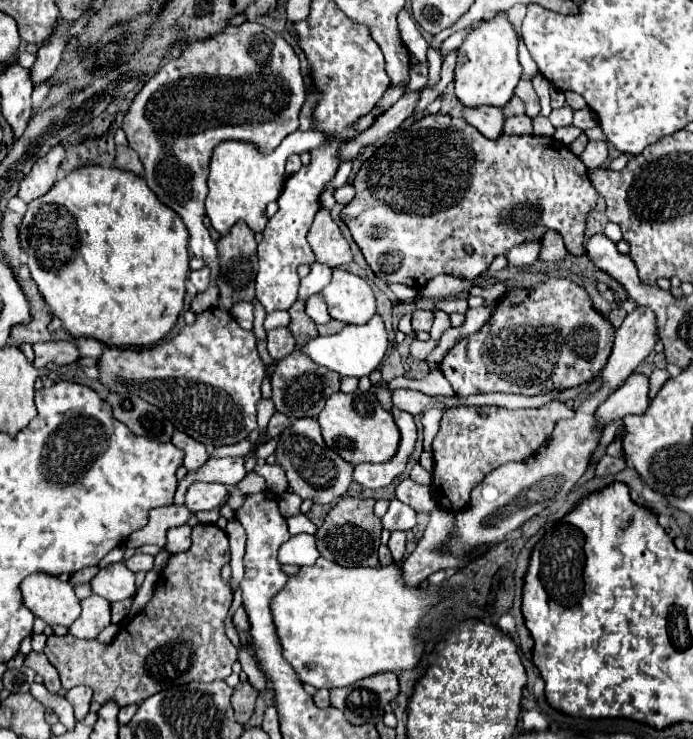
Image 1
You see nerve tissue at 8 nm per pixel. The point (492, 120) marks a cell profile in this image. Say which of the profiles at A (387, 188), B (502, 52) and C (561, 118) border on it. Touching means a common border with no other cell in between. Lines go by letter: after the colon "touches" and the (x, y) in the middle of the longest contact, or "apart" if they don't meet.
A: touches (479, 130)
B: touches (482, 104)
C: apart

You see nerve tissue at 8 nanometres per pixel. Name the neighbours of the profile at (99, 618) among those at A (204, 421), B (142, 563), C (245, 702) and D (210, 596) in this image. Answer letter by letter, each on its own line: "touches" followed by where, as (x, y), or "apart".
A: apart
B: apart
C: apart
D: touches (81, 638)

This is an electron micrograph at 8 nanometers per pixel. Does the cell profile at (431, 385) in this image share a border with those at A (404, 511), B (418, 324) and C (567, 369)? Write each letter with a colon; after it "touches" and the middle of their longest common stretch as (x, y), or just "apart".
A: apart
B: apart
C: touches (448, 381)

